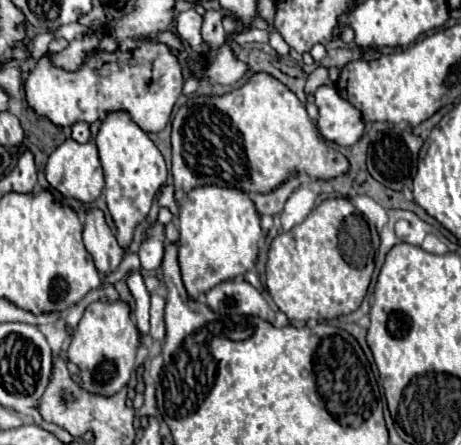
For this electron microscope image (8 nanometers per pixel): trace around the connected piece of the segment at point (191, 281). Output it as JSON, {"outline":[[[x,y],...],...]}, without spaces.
{"outline":[[[198,186],[190,190],[180,202],[178,240],[178,262],[188,294],[198,298],[198,294],[208,292],[212,286],[246,274],[254,266],[260,234],[260,214],[246,192],[220,186]]]}

